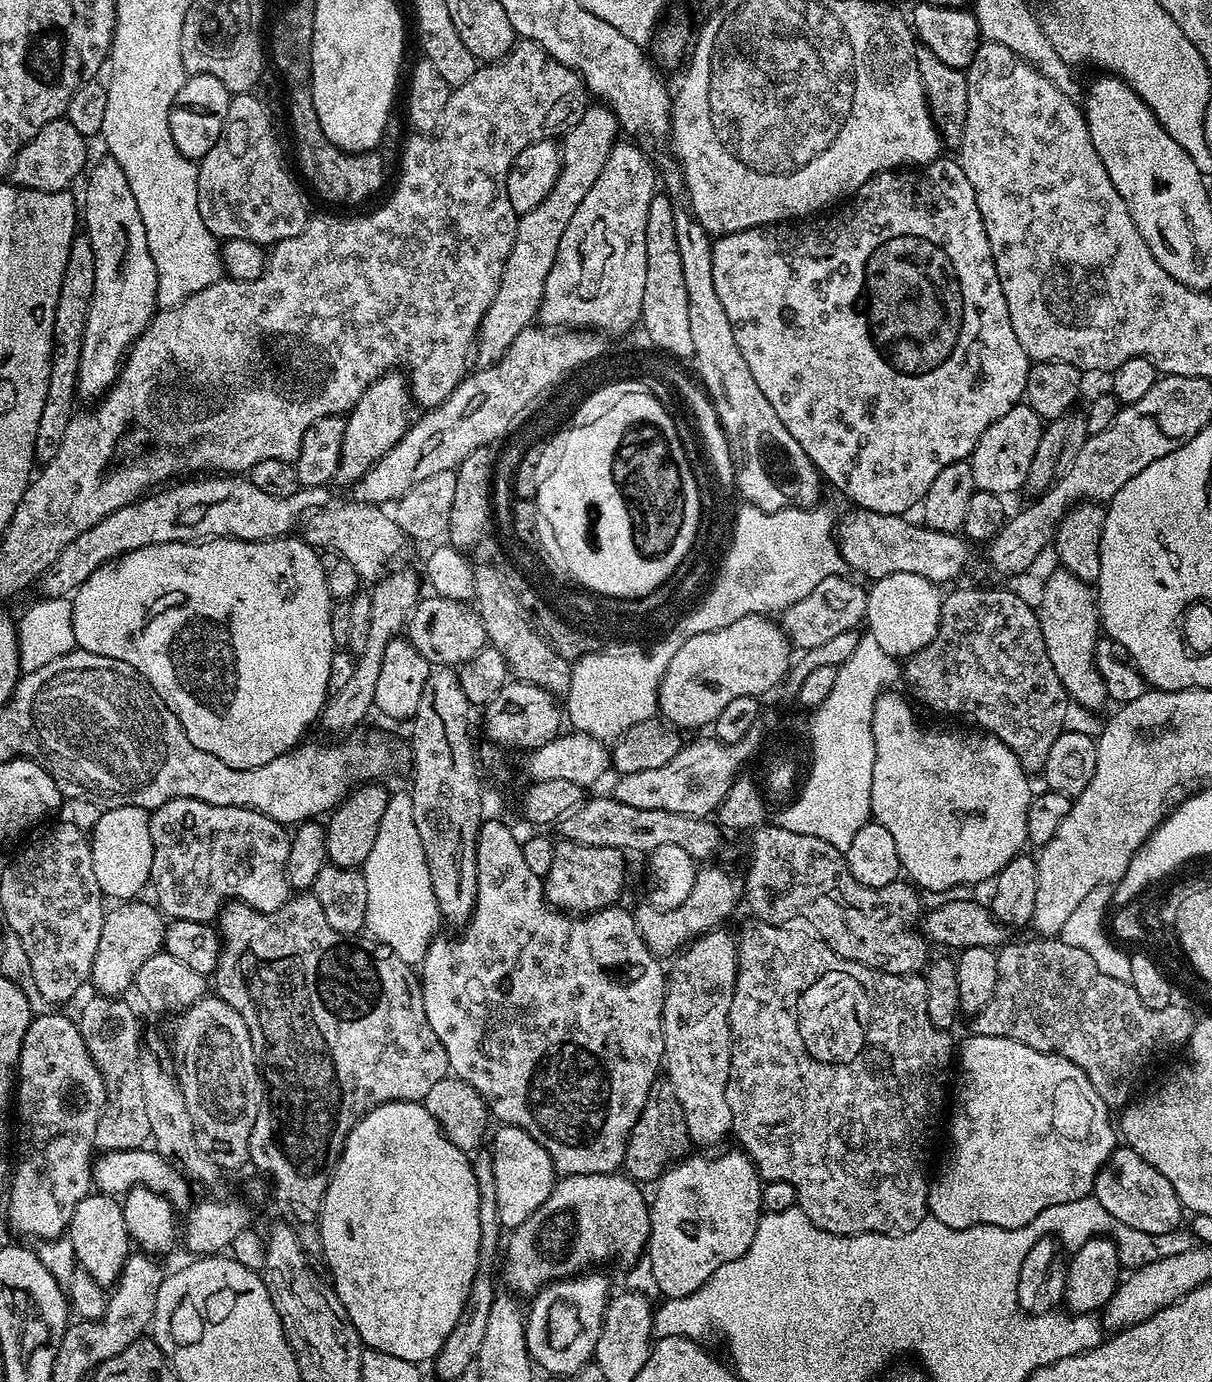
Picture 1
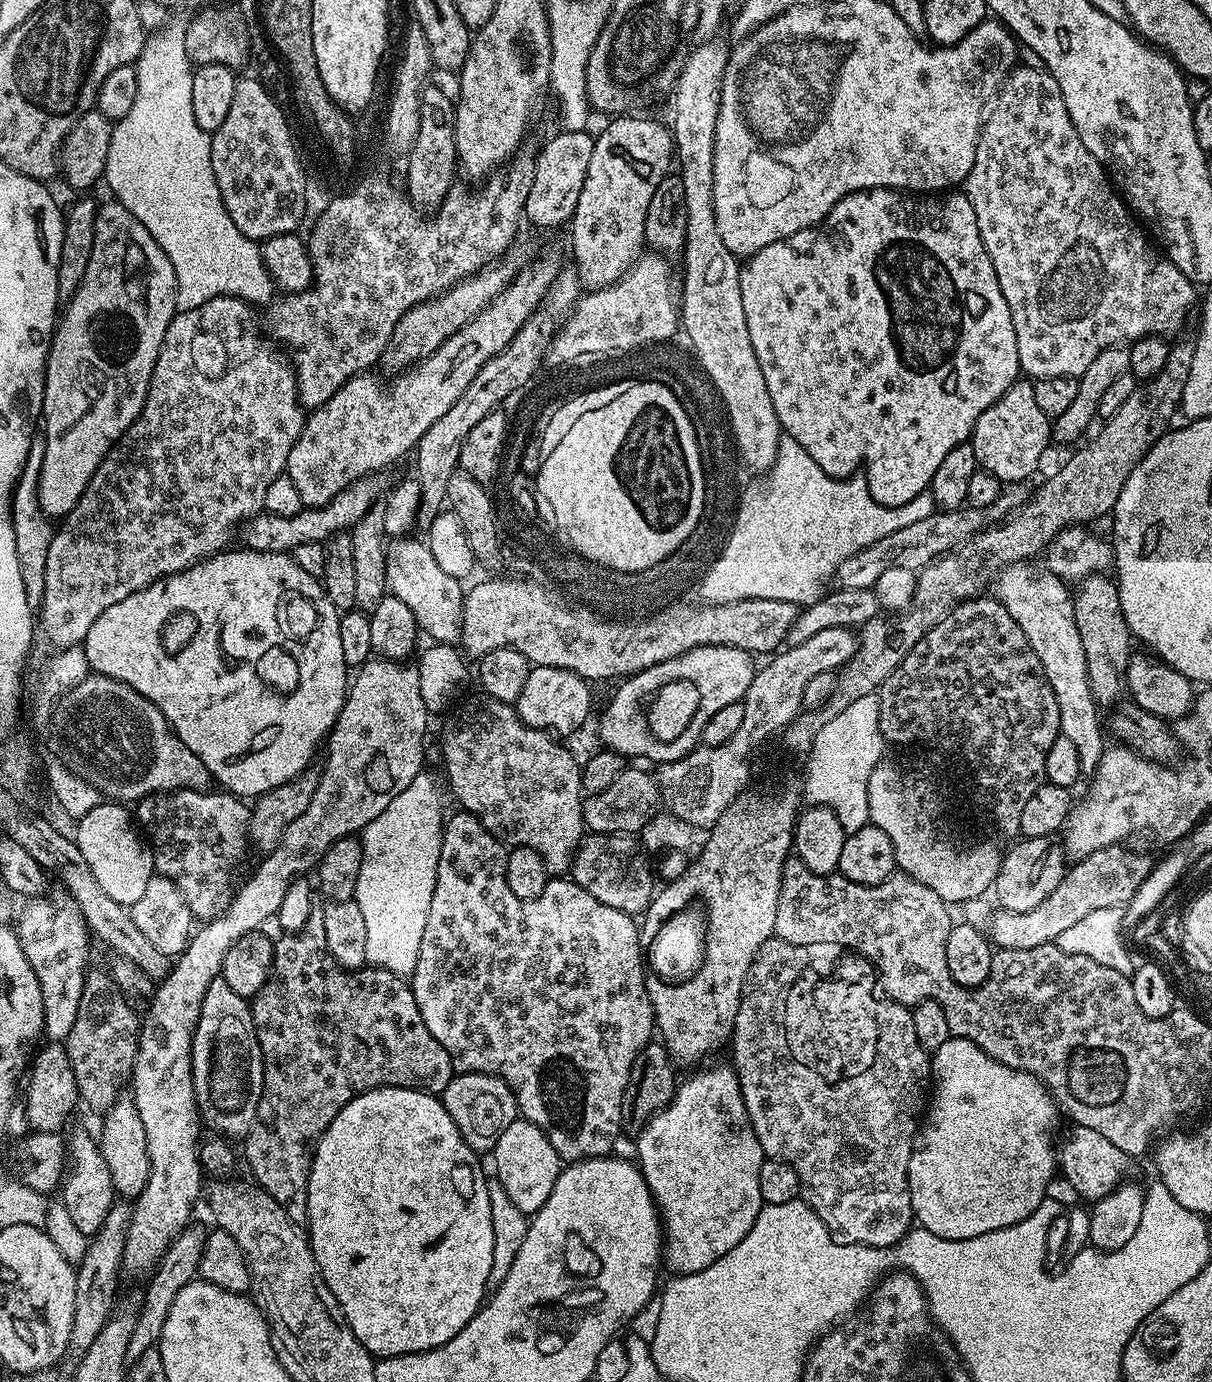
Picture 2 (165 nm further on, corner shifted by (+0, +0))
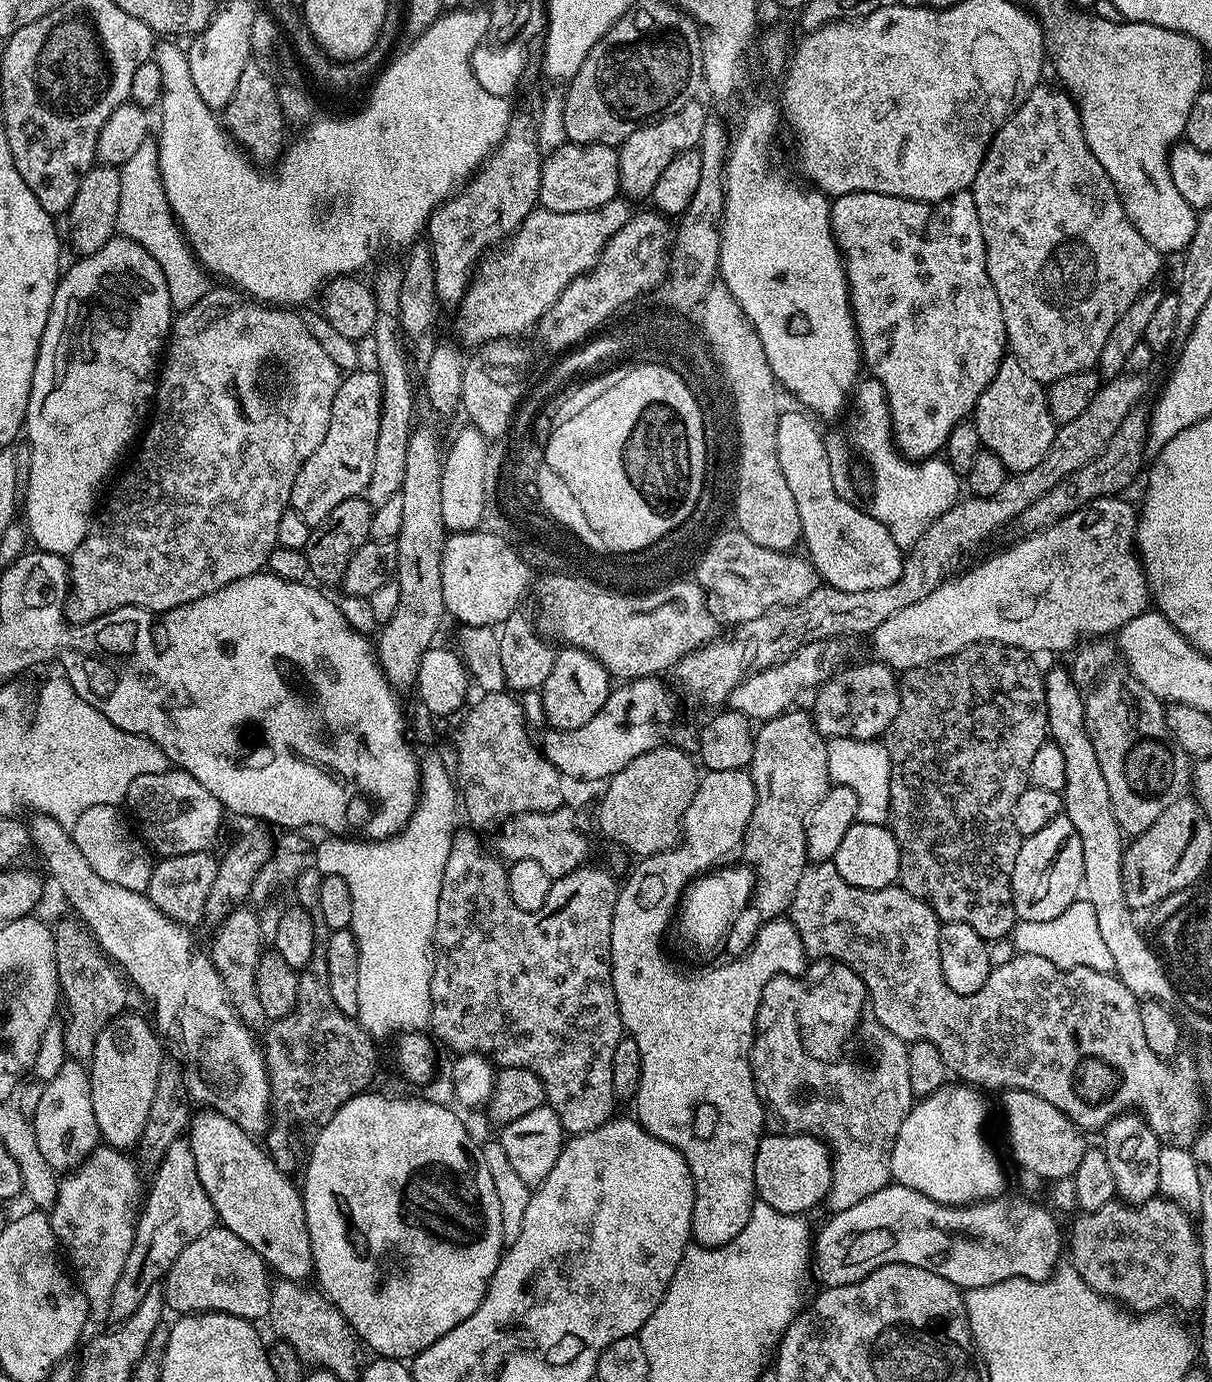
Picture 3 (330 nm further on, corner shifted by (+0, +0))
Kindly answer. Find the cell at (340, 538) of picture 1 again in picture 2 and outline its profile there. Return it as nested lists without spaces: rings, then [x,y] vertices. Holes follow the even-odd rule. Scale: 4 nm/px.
[[[396,538],[387,545],[388,557],[384,575],[387,591],[393,596],[402,598],[402,602],[406,602],[410,610],[414,610],[419,631],[423,635],[425,632],[430,638],[429,641],[455,645],[460,639],[465,589],[461,581],[446,574],[446,570],[442,570],[442,566],[434,562],[434,554],[423,539],[412,539]]]

